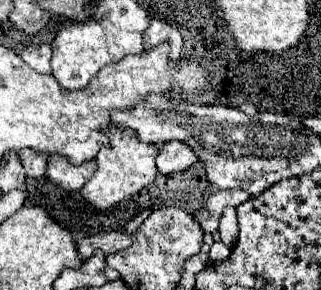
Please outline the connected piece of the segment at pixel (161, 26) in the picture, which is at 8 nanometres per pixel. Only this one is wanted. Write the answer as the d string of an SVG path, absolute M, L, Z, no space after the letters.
M152 19L148 29L143 36L144 47L146 51L156 49L162 43L168 43L171 46L168 59L174 61L180 57L180 52L184 46L180 29L174 25L168 25L166 21L160 19Z

